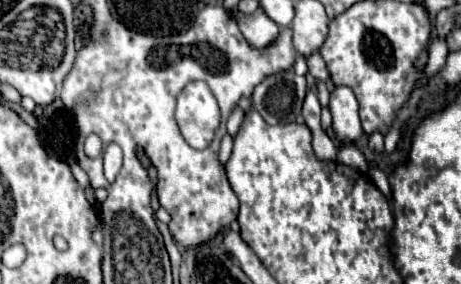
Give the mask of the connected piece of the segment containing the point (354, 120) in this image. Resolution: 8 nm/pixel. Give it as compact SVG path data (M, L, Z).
M337 87L331 93L329 111L333 115L333 131L341 143L355 143L363 135L357 109L359 103L349 87Z

